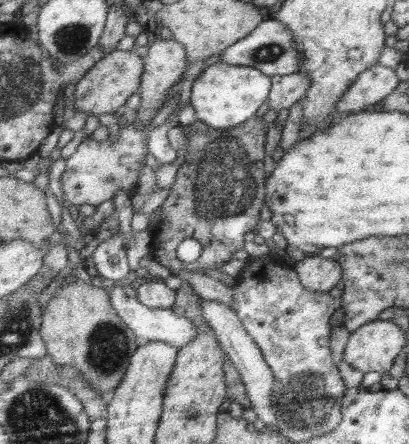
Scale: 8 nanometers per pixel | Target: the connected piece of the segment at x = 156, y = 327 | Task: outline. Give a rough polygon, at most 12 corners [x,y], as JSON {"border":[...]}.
{"border":[[136,284],[108,288],[112,306],[138,346],[164,341],[180,350],[196,322],[142,304]]}

